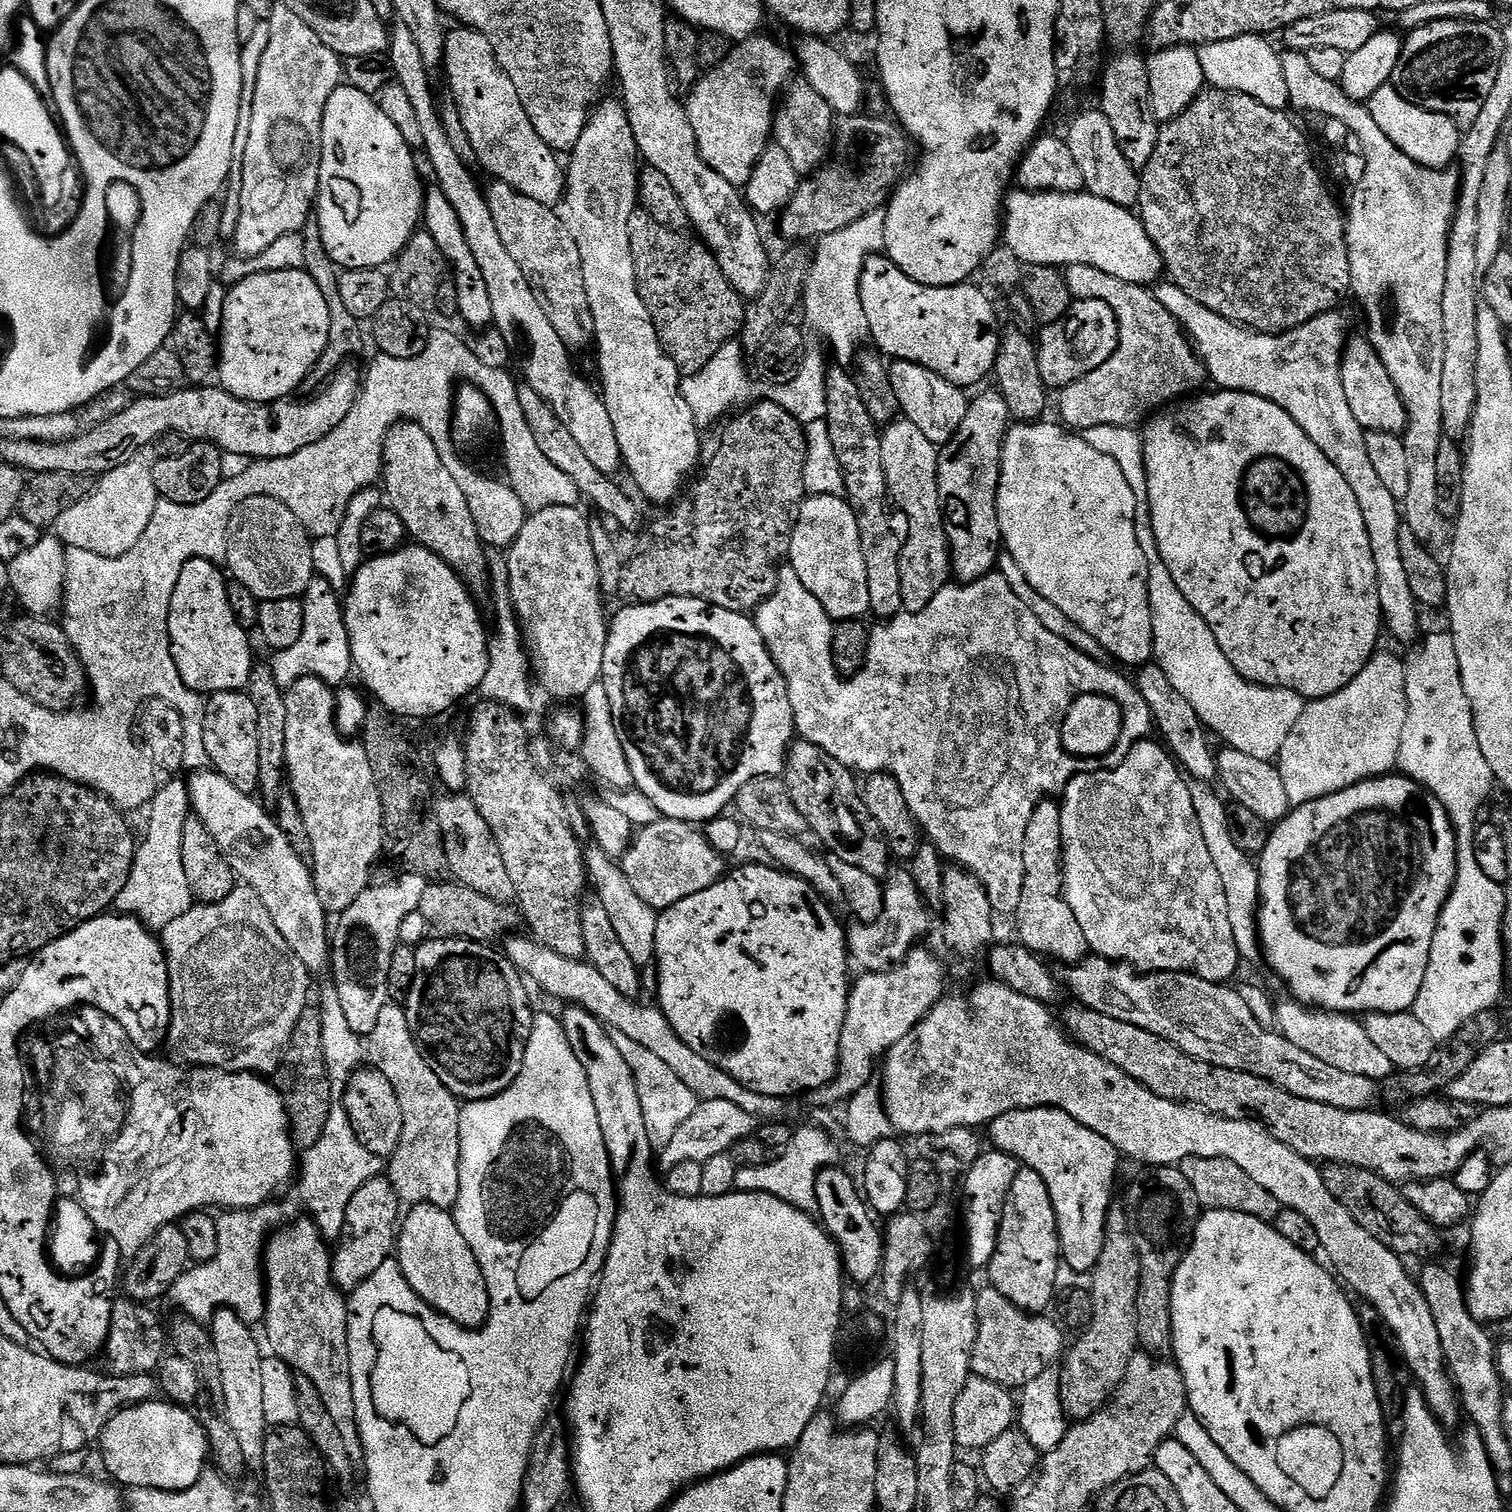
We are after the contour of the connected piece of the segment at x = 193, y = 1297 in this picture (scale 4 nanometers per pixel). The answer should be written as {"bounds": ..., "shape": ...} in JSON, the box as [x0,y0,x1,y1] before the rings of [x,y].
{"bounds":[170,1202,284,1326],"shape":[[[269,1202],[260,1205],[255,1210],[228,1210],[217,1219],[218,1226],[218,1252],[210,1262],[196,1264],[189,1267],[174,1282],[170,1293],[170,1300],[177,1304],[179,1311],[183,1315],[194,1318],[201,1322],[211,1321],[212,1315],[219,1308],[232,1308],[249,1326],[256,1326],[264,1318],[264,1274],[262,1271],[262,1257],[264,1255],[264,1245],[270,1233],[277,1227],[276,1224],[283,1218],[284,1212],[280,1208],[275,1208],[275,1203]]]}

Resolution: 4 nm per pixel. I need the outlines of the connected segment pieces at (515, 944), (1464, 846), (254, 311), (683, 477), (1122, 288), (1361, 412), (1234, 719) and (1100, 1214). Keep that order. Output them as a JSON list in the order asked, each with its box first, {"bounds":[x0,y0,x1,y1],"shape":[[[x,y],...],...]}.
[{"bounds":[502,935,789,1121],"shape":[[[509,935],[503,941],[505,944],[502,952],[507,956],[508,961],[519,970],[521,976],[531,981],[533,985],[536,983],[542,991],[549,992],[554,999],[565,1000],[563,1002],[565,1005],[586,1009],[591,1016],[598,1018],[600,1023],[611,1029],[613,1033],[620,1033],[630,1038],[630,1041],[638,1046],[650,1050],[650,1054],[655,1054],[663,1064],[670,1066],[670,1070],[674,1070],[674,1074],[678,1074],[678,1079],[689,1090],[694,1090],[697,1101],[717,1099],[734,1102],[765,1121],[778,1120],[789,1115],[787,1099],[758,1094],[742,1086],[742,1082],[730,1078],[726,1070],[720,1070],[711,1062],[706,1062],[702,1054],[690,1050],[690,1046],[686,1046],[686,1042],[678,1038],[674,1026],[670,1026],[666,1014],[655,1003],[640,1004],[641,1002],[635,999],[624,997],[612,983],[602,978],[602,974],[589,962],[583,959],[571,960],[527,935],[524,935],[525,937],[516,935]]]},{"bounds":[1396,631,1506,1042],"shape":[[[1451,631],[1432,632],[1404,660],[1406,674],[1406,726],[1402,726],[1402,742],[1398,746],[1396,768],[1403,775],[1411,776],[1447,810],[1452,819],[1452,829],[1456,832],[1456,881],[1444,908],[1440,911],[1434,942],[1430,946],[1430,962],[1426,966],[1426,978],[1422,978],[1422,990],[1414,1005],[1414,1014],[1437,1042],[1449,1040],[1474,1014],[1493,1011],[1500,1000],[1504,988],[1504,953],[1506,947],[1502,936],[1504,896],[1501,884],[1494,878],[1486,878],[1478,858],[1474,855],[1474,834],[1480,812],[1480,804],[1488,800],[1494,789],[1494,777],[1490,762],[1478,746],[1478,734],[1474,730],[1474,718],[1470,698],[1462,686],[1462,674],[1458,666],[1458,654],[1454,650]]]},{"bounds":[218,270,330,404],"shape":[[[278,270],[277,272],[259,272],[253,276],[245,276],[235,281],[237,284],[227,289],[225,298],[224,317],[218,328],[218,384],[225,392],[229,392],[239,400],[249,400],[255,404],[272,404],[275,400],[283,400],[291,397],[292,392],[308,375],[319,365],[321,358],[328,351],[328,339],[330,338],[330,306],[326,298],[322,298],[322,290],[318,290],[318,282],[314,282],[311,274],[298,270]]]},{"bounds":[558,99,700,505],"shape":[[[601,99],[595,105],[587,126],[582,130],[582,138],[578,138],[571,150],[572,161],[566,164],[566,187],[558,211],[566,230],[570,230],[574,242],[578,242],[578,254],[582,254],[586,294],[594,314],[594,348],[600,351],[600,374],[604,378],[602,395],[606,410],[610,410],[610,422],[614,422],[614,434],[618,438],[623,463],[626,468],[628,464],[633,482],[646,499],[671,505],[689,483],[688,475],[700,460],[700,436],[696,433],[698,422],[690,406],[686,406],[686,398],[680,389],[682,369],[666,354],[650,318],[650,310],[638,290],[630,246],[630,218],[638,211],[642,157],[623,99],[608,99]]]},{"bounds":[1060,264,1206,430],"shape":[[[1070,264],[1063,269],[1066,286],[1076,300],[1101,300],[1114,310],[1120,323],[1118,350],[1098,370],[1078,378],[1060,393],[1060,416],[1072,430],[1094,426],[1143,425],[1161,408],[1195,393],[1206,384],[1206,369],[1181,323],[1158,302],[1155,291],[1122,282],[1089,264]]]},{"bounds":[1340,335,1408,433],"shape":[[[1367,335],[1355,336],[1347,341],[1344,358],[1340,362],[1342,390],[1346,390],[1346,402],[1350,402],[1350,411],[1354,413],[1357,422],[1364,427],[1365,433],[1403,433],[1408,424],[1408,415],[1406,406],[1398,394],[1398,386],[1394,386],[1394,378],[1390,378],[1390,370],[1386,370],[1371,339]]]},{"bounds":[1140,534,1305,761],"shape":[[[1150,534],[1140,537],[1142,554],[1146,554],[1148,563],[1148,593],[1150,594],[1150,610],[1154,622],[1154,650],[1152,651],[1155,663],[1170,678],[1174,690],[1194,706],[1198,718],[1203,722],[1213,737],[1221,736],[1223,743],[1234,750],[1242,750],[1242,754],[1250,754],[1250,758],[1262,758],[1275,761],[1279,757],[1282,746],[1286,746],[1286,738],[1290,738],[1290,730],[1294,730],[1294,722],[1302,714],[1305,706],[1304,697],[1285,688],[1267,688],[1261,684],[1252,684],[1234,666],[1230,666],[1230,658],[1222,654],[1222,646],[1214,638],[1207,622],[1197,614],[1194,606],[1182,598],[1182,590],[1170,578],[1170,570],[1162,562],[1156,549],[1156,540]]]},{"bounds":[990,1108,1116,1272],"shape":[[[1015,1108],[990,1125],[991,1147],[1012,1155],[1023,1167],[1042,1174],[1050,1190],[1060,1231],[1060,1254],[1071,1269],[1091,1272],[1102,1258],[1108,1212],[1114,1207],[1116,1147],[1057,1108]]]}]

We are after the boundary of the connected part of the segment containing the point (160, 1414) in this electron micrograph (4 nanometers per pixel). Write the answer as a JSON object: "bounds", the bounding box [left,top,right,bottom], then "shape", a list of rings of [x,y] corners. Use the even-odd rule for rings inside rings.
{"bounds":[98,1398,210,1490],"shape":[[[160,1398],[116,1412],[101,1434],[98,1448],[104,1451],[104,1468],[113,1476],[109,1477],[128,1490],[186,1490],[198,1482],[210,1460],[199,1419],[187,1407]]]}

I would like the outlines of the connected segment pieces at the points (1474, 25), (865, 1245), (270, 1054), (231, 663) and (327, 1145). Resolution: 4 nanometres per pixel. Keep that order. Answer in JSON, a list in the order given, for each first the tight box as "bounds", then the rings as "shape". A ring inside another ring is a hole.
[{"bounds":[1392,20,1504,130],"shape":[[[1439,20],[1411,29],[1400,46],[1392,87],[1411,104],[1442,114],[1466,130],[1478,119],[1502,66],[1504,34],[1494,25],[1479,20]]]},{"bounds":[816,1166,884,1284],"shape":[[[841,1166],[824,1168],[818,1174],[816,1197],[818,1198],[819,1223],[840,1250],[840,1260],[844,1263],[844,1275],[856,1284],[868,1284],[881,1275],[884,1267],[884,1237],[877,1217],[868,1207],[861,1185]]]},{"bounds":[162,886,310,1073],"shape":[[[238,886],[233,892],[226,894],[226,898],[222,898],[222,902],[193,903],[192,908],[186,910],[186,914],[182,914],[182,918],[174,918],[174,922],[170,922],[170,926],[162,929],[162,943],[164,958],[168,961],[168,985],[170,986],[172,1006],[180,1006],[178,1019],[182,1022],[190,1022],[194,1018],[202,1018],[202,1021],[204,1018],[208,1018],[208,1036],[210,1034],[212,1036],[232,1036],[232,1056],[236,1054],[234,1056],[236,1072],[263,1073],[263,1068],[268,1063],[271,1065],[287,1048],[290,1038],[294,1034],[294,1026],[298,1026],[298,1018],[302,1018],[302,1010],[309,1007],[308,979],[310,979],[310,973],[308,967],[302,962],[302,958],[298,958],[298,954],[294,954],[294,950],[290,950],[286,938],[282,938],[282,934],[278,934],[278,926],[274,926],[274,918],[270,918],[270,910],[266,910],[266,906],[262,906],[262,898],[258,898],[258,894],[252,888]]]},{"bounds":[168,558,254,694],"shape":[[[194,558],[186,562],[186,566],[182,566],[182,574],[178,574],[178,586],[174,586],[174,598],[170,598],[168,637],[172,643],[172,657],[178,666],[182,682],[186,682],[190,690],[201,694],[247,689],[254,667],[252,644],[248,641],[249,633],[234,618],[234,610],[230,610],[230,598],[226,598],[228,580],[222,568],[220,573],[220,568],[221,565],[214,560]]]},{"bounds":[298,990,386,1238],"shape":[[[328,990],[328,993],[318,1001],[318,1007],[322,1018],[324,1067],[328,1069],[329,1077],[333,1083],[333,1101],[330,1118],[326,1122],[326,1130],[322,1134],[322,1138],[318,1138],[318,1142],[314,1142],[314,1146],[303,1153],[302,1167],[298,1172],[298,1180],[300,1176],[301,1202],[312,1211],[310,1213],[311,1219],[320,1227],[320,1231],[324,1233],[325,1237],[332,1238],[339,1233],[346,1214],[346,1206],[350,1206],[350,1198],[354,1198],[354,1194],[358,1194],[358,1186],[370,1182],[372,1176],[381,1175],[385,1171],[386,1164],[381,1157],[370,1154],[370,1150],[366,1150],[366,1146],[362,1146],[362,1142],[358,1142],[358,1138],[350,1126],[350,1118],[344,1109],[343,1084],[357,1068],[361,1067],[362,1061],[365,1059],[365,1041],[358,1034],[354,1034],[354,1030],[350,1030],[350,1022],[346,1022],[346,1013],[342,1011],[342,1002],[338,1002],[338,994],[334,990]]]}]

